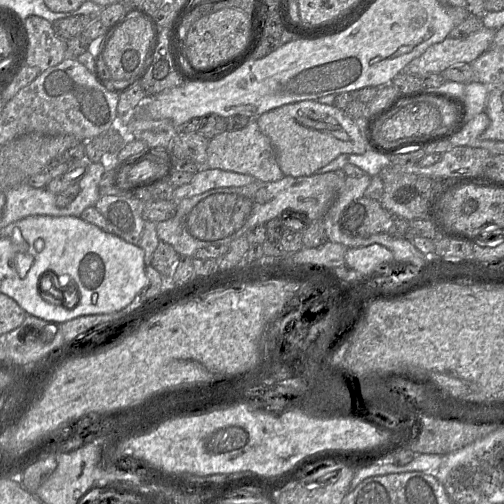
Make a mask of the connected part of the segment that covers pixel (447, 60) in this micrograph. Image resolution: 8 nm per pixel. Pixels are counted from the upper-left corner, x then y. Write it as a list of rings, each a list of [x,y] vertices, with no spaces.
[[[483,26],[465,38],[448,36],[442,42],[431,45],[402,72],[420,77],[429,73],[442,73],[455,64],[471,64],[491,47],[496,30]]]

